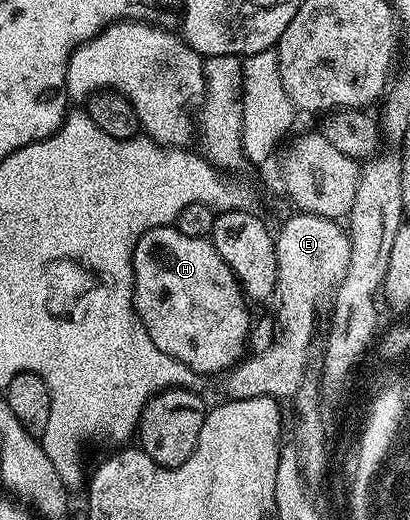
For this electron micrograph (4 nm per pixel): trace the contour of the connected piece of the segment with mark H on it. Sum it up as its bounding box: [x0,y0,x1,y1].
[131,226,251,374]

